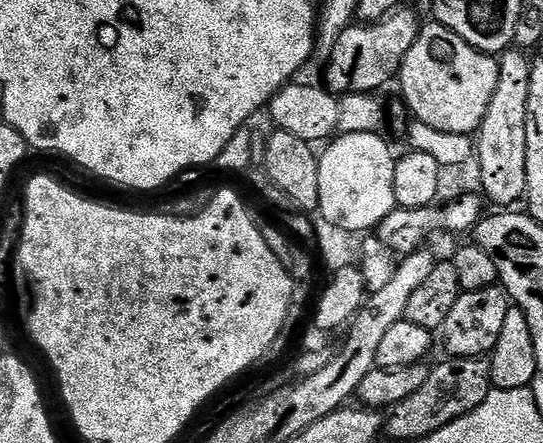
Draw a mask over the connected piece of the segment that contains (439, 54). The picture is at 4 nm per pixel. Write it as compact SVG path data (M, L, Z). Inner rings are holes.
M426 22L404 58L401 80L401 99L417 123L469 136L477 133L488 102L492 102L492 94L496 94L498 60L491 53L476 50L443 24Z

